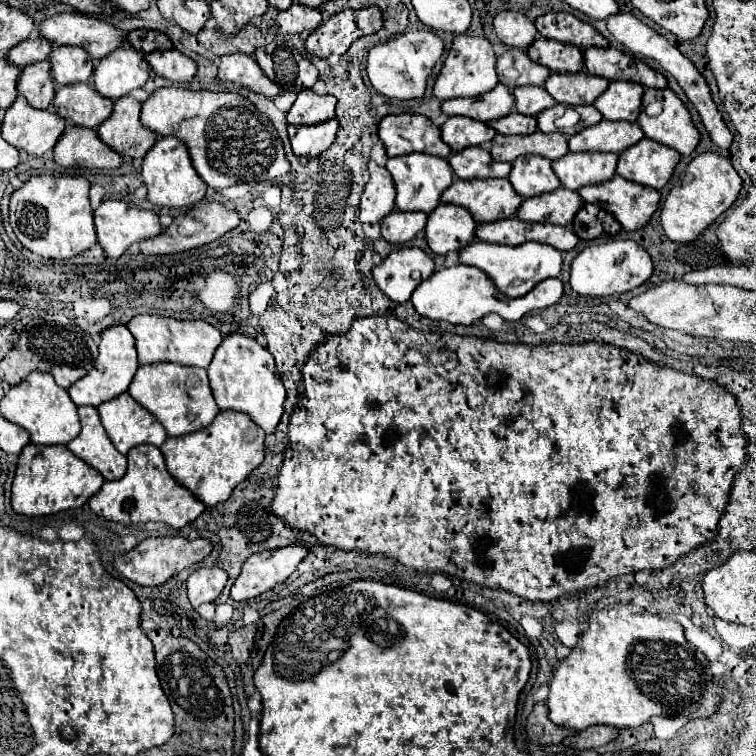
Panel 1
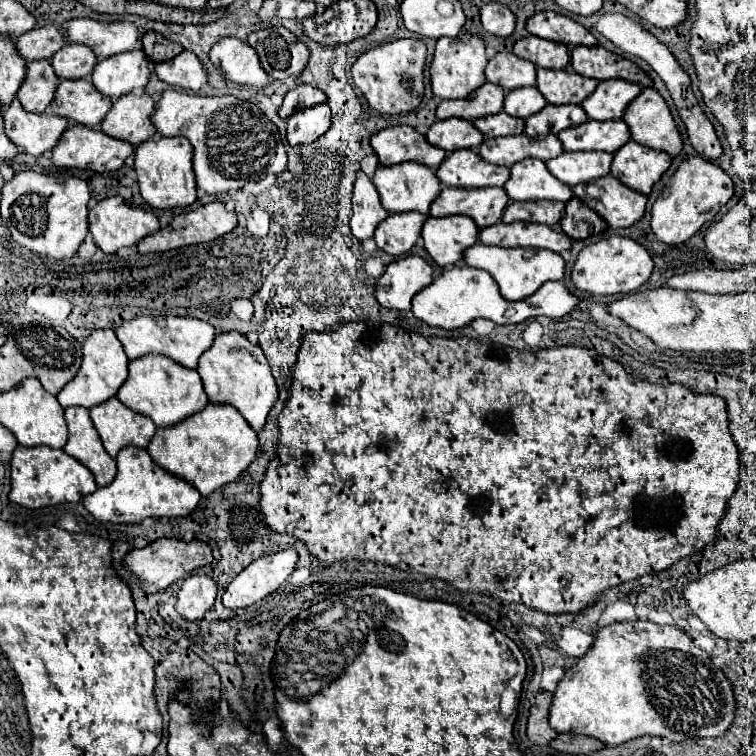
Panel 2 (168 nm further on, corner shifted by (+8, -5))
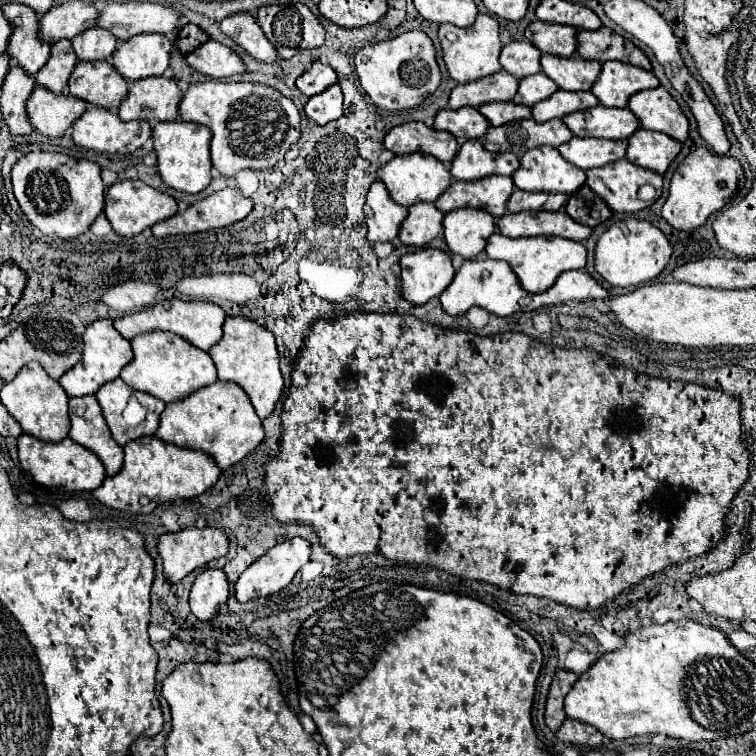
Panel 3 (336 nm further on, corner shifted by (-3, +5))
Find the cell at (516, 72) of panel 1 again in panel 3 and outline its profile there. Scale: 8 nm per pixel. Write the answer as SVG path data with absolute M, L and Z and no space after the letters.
M522 40L522 42L510 42L502 48L500 54L500 64L506 72L510 72L516 78L526 78L532 74L542 72L540 68L540 52L536 46L532 46L530 42Z

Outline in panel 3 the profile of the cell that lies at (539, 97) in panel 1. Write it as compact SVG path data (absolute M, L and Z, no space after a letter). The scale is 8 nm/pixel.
M538 72L534 76L520 80L520 88L514 96L514 102L524 104L524 106L534 106L536 102L552 96L556 90L558 90L558 86L544 72Z

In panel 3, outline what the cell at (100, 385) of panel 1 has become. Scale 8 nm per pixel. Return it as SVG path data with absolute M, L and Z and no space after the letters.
M96 320L84 332L84 352L82 360L60 376L60 386L68 396L86 396L96 394L98 388L114 378L118 378L120 370L132 360L132 348L126 338L122 338L116 328L112 328L112 320Z

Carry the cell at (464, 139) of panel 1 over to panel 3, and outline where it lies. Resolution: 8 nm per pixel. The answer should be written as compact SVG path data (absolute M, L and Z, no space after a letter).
M464 106L460 110L440 110L436 114L434 128L450 132L458 140L472 140L482 138L490 128L490 122L476 108Z

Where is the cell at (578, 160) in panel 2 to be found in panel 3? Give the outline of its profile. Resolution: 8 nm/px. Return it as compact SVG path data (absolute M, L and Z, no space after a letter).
M572 138L570 142L558 146L560 154L574 166L590 170L596 166L606 166L626 156L626 140L604 140L604 138Z

